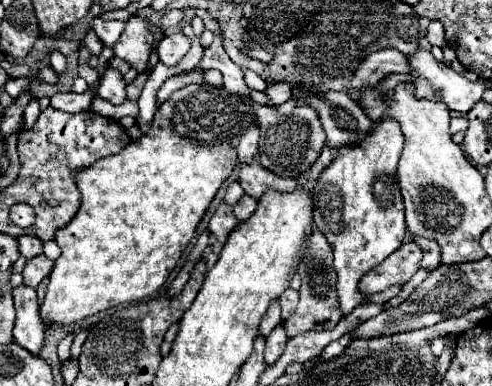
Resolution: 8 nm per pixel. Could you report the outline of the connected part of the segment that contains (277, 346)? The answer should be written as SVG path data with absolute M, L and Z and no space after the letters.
M280 324L266 338L266 350L264 350L264 362L266 362L266 366L272 366L282 356L284 348L286 348L286 342L288 342L288 336L284 334L284 326Z

